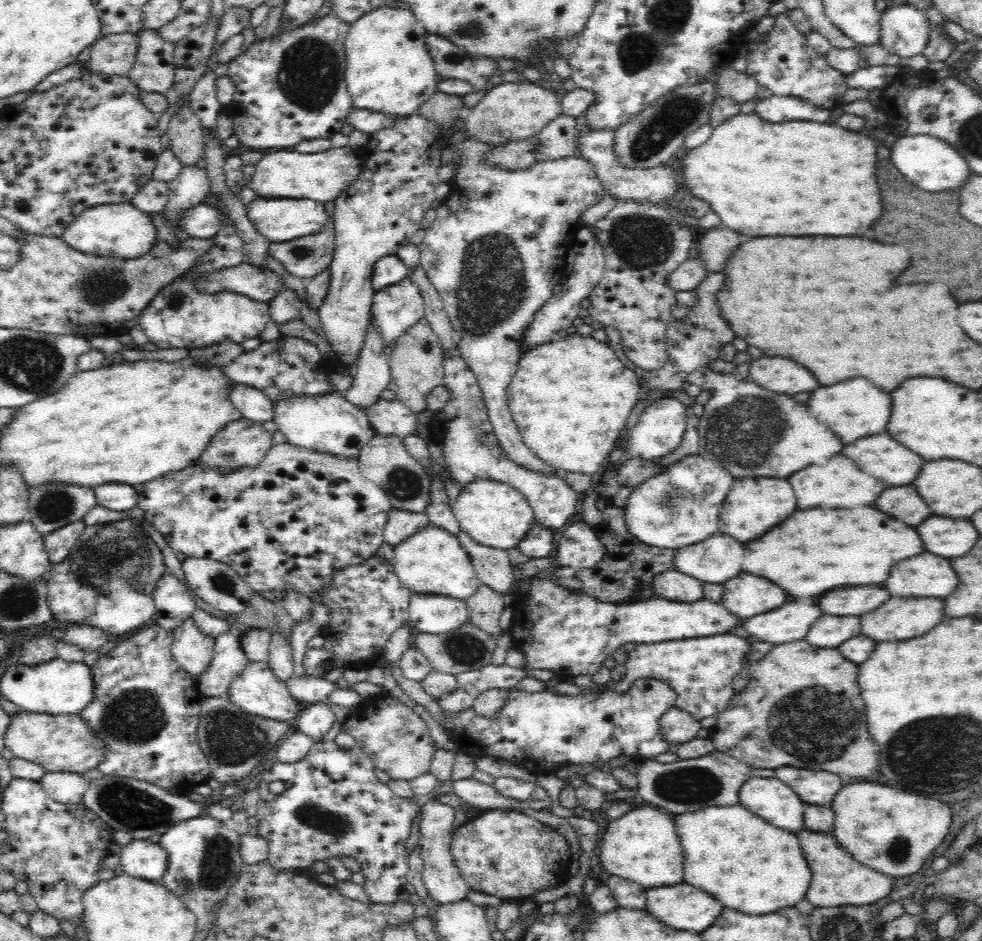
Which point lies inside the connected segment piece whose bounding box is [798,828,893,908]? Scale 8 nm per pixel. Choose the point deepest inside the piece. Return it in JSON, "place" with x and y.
{"place":[837,879]}

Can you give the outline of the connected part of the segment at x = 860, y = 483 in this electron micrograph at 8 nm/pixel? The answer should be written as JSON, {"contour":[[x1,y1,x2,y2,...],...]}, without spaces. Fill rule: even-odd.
{"contour":[[834,456,828,464,824,466,808,466,792,478,788,478,796,498,798,506,805,512,807,508,856,508,856,506,868,506,872,504,884,490,884,482,878,482,876,478,870,478,864,474,860,468,856,468,848,458,844,456]]}

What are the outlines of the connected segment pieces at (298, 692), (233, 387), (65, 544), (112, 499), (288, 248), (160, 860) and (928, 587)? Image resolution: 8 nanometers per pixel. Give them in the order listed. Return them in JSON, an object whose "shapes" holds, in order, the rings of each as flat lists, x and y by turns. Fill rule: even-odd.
{"shapes":[[[292,674,287,680,287,689,297,701,307,702,308,705,311,705,317,702,327,702,330,694,339,683,310,675,298,678]],[[233,383,228,387,230,387,228,401,242,413,246,420,262,423,273,417,273,400,270,400,260,389]],[[74,522,44,537,44,545,52,565,62,563,74,549,85,529,84,522]],[[104,483,93,489,97,506,114,512,126,512,137,506,139,493,132,486]],[[326,202,324,209,328,220,318,232,269,245,269,253,282,263,288,274,305,282,326,272,335,253,335,203]],[[132,839,121,846,120,864,124,873,134,878,158,883,168,866,168,853,148,839]],[[922,552,908,562,892,566,888,580,882,584,890,596,944,598,956,590,958,578,946,558]]]}

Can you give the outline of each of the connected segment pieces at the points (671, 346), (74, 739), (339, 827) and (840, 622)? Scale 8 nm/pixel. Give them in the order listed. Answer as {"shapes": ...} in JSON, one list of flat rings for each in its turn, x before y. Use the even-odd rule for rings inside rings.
{"shapes":[[[721,271,708,273,707,276,694,288,694,297,696,297,696,304,686,306,688,312,684,318,674,318,673,316,668,320,666,328,665,345,667,348,668,360,663,367,658,370,642,370,638,368,628,357,618,356,620,362,624,363,628,369,632,370,638,383,640,383,640,393,642,398,650,396,651,392,659,392,656,399,666,399,677,390,684,390,683,385,687,376,696,369,706,368,710,362,714,362,720,354,720,350,726,344,732,344,734,334,728,327,728,323,722,319,720,315,720,307,716,305,716,292,722,288,725,277]],[[15,712,10,715,8,728,4,732,4,744,14,758,42,766,46,773,81,774,96,768,104,757,104,742,86,726,78,714,51,715,34,712]],[[316,740,305,758,291,764,278,762,265,771,258,781,255,816,259,820,259,835,268,842,265,861,278,870,305,870,322,858,350,856,360,864,360,872,364,875,362,886,371,902,392,904,401,898,399,895,407,883,404,876,408,871,409,858,404,844,421,800,396,796,386,783,378,781,374,767,371,759,356,746,343,749,334,740],[276,780,284,783,285,790,280,794,271,793,268,789,268,784]],[[820,616,806,636,806,640,816,648,836,648,846,638,860,634,860,620,858,618,834,618,834,616]]]}

